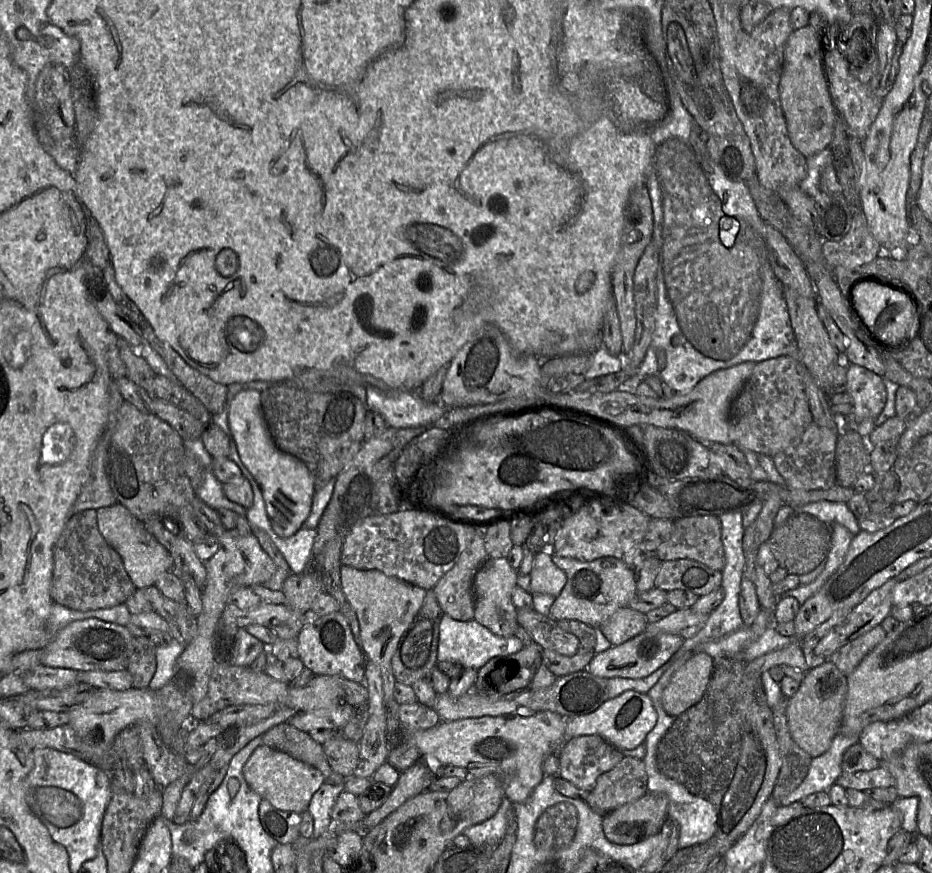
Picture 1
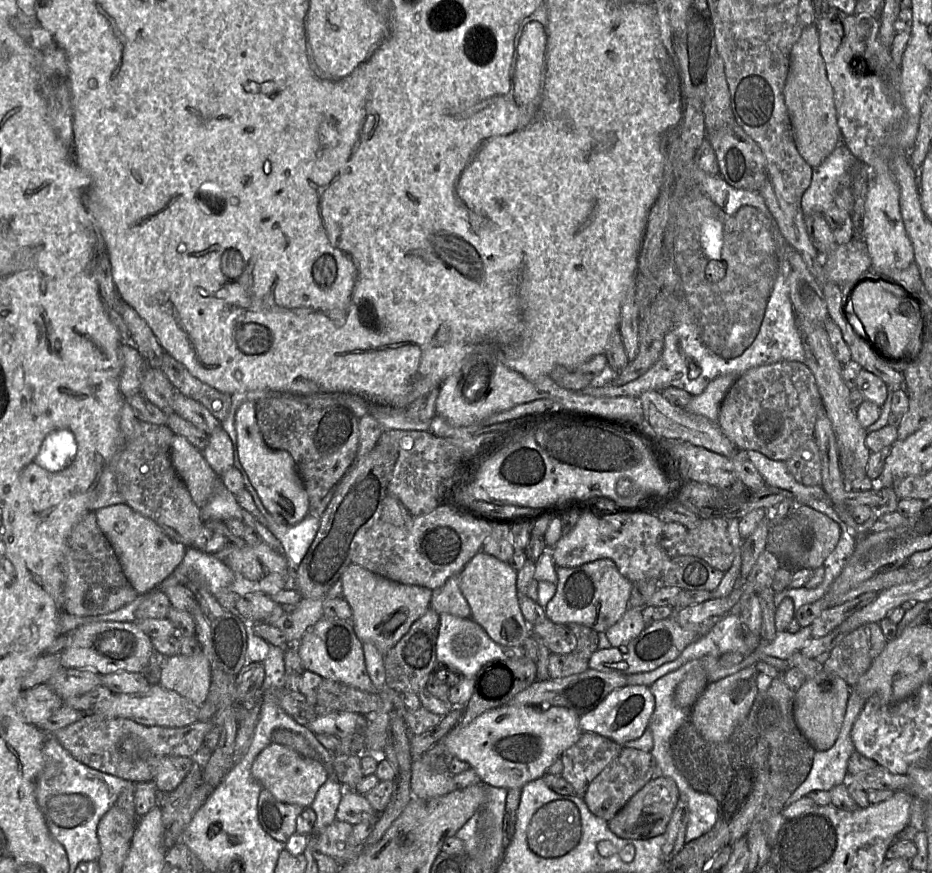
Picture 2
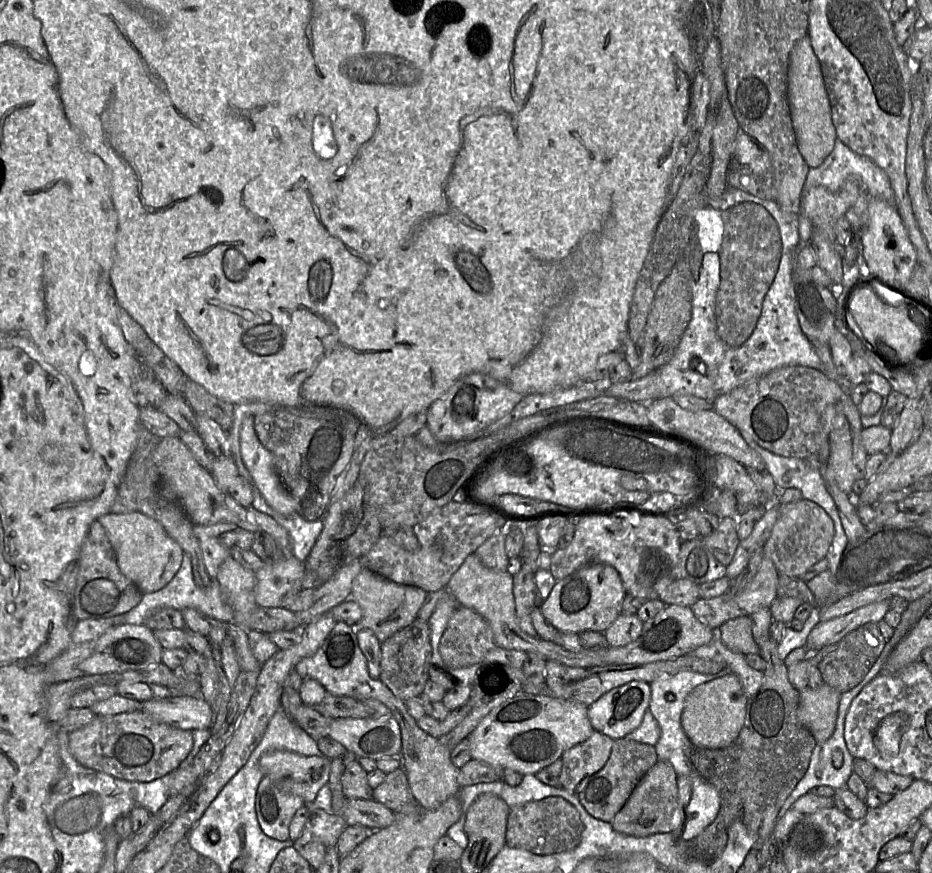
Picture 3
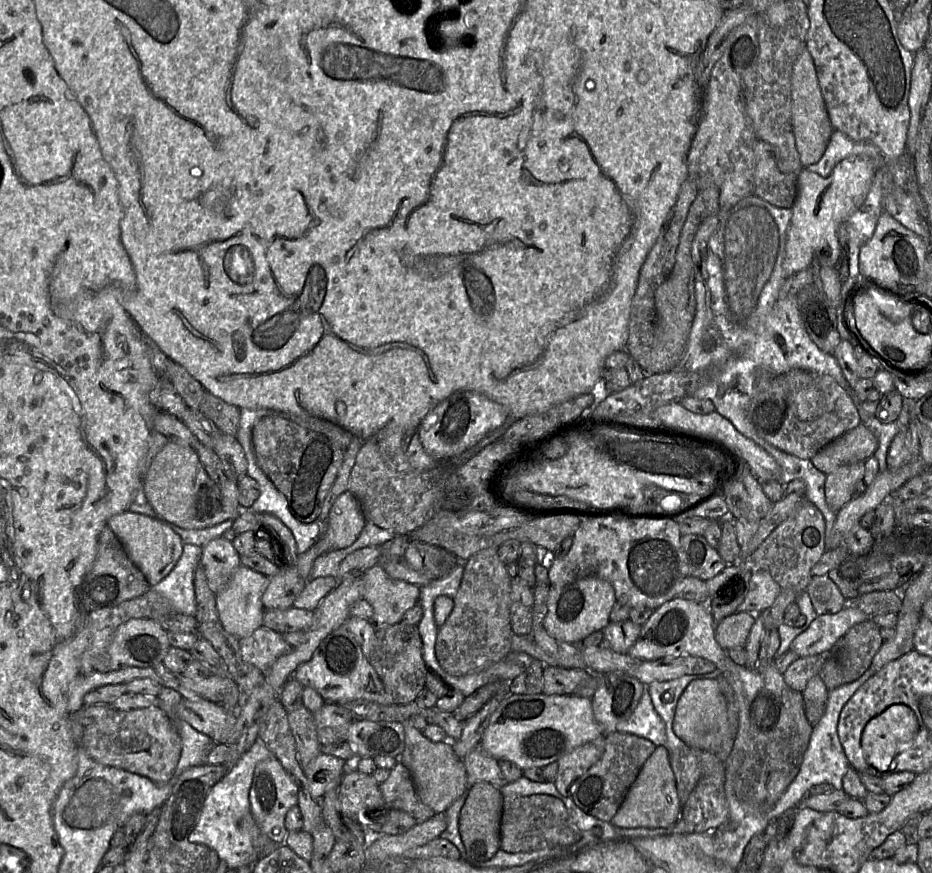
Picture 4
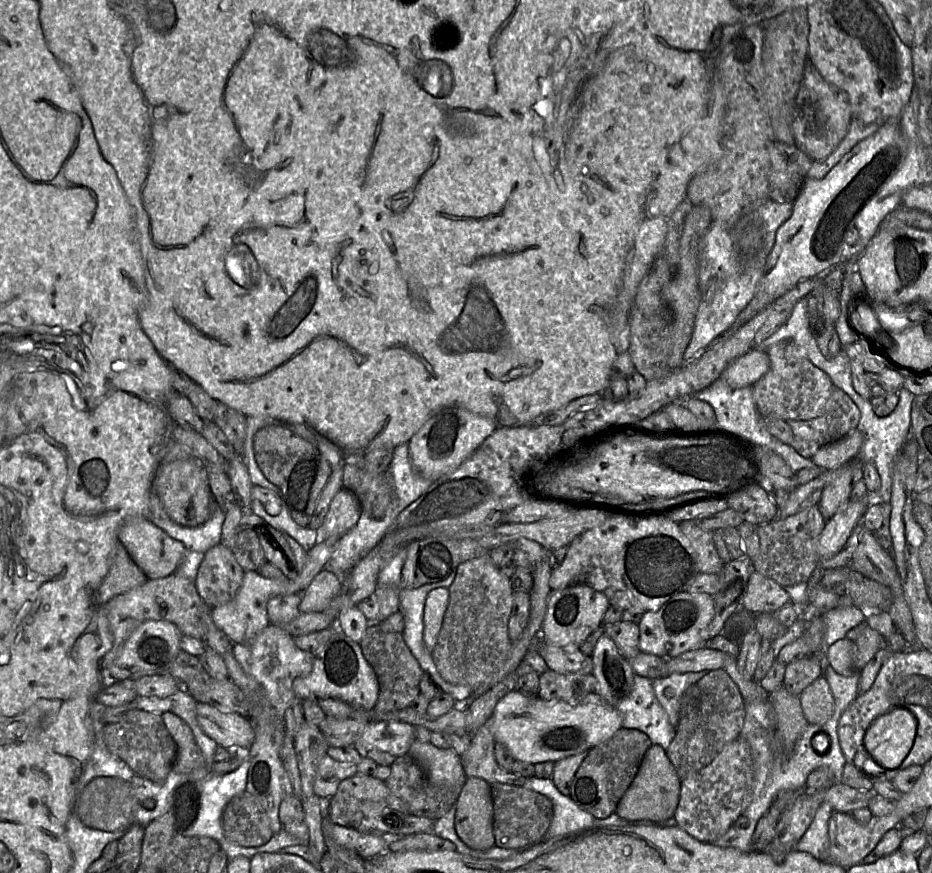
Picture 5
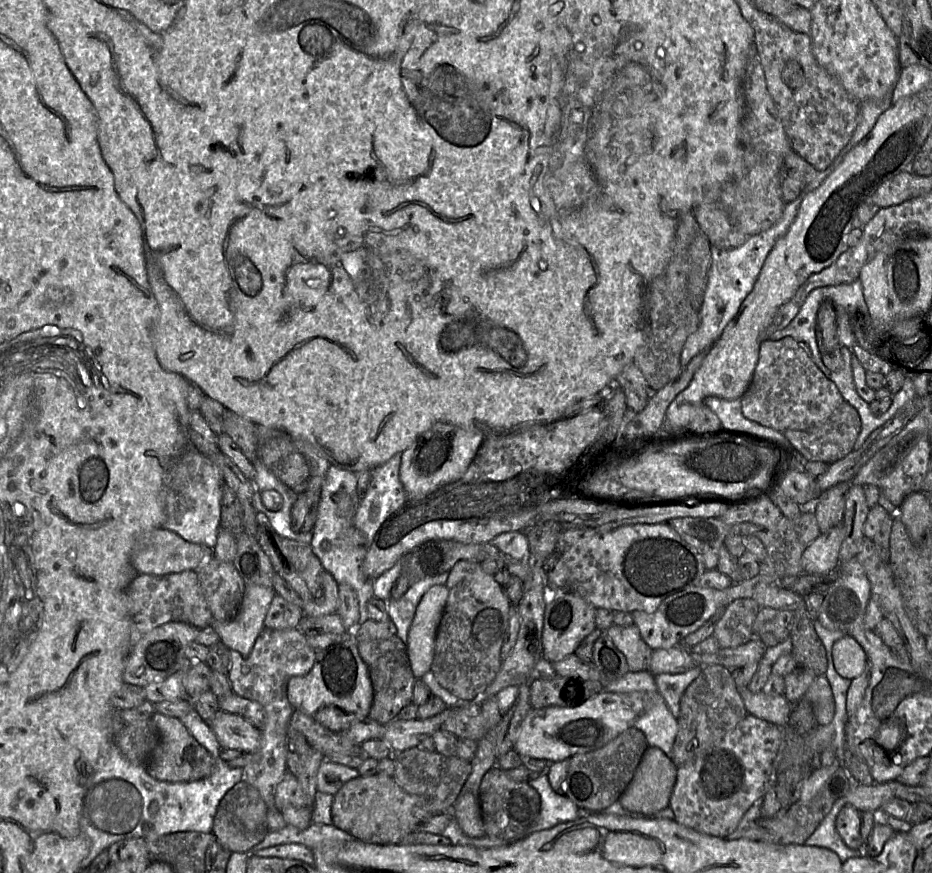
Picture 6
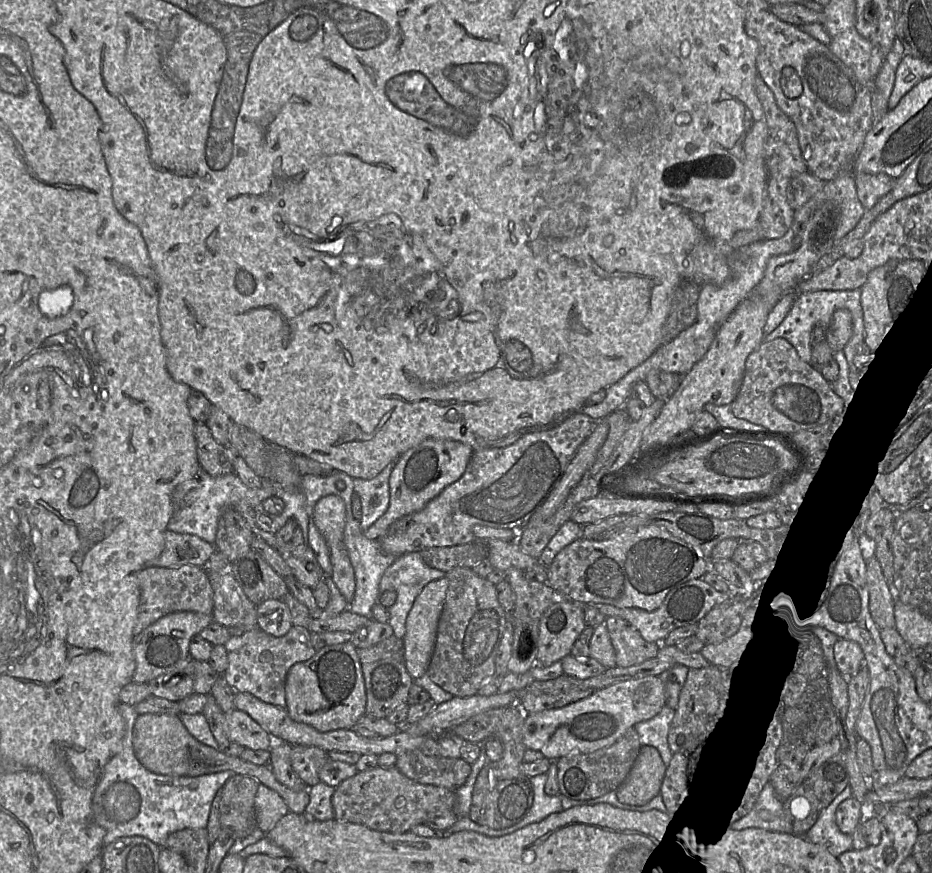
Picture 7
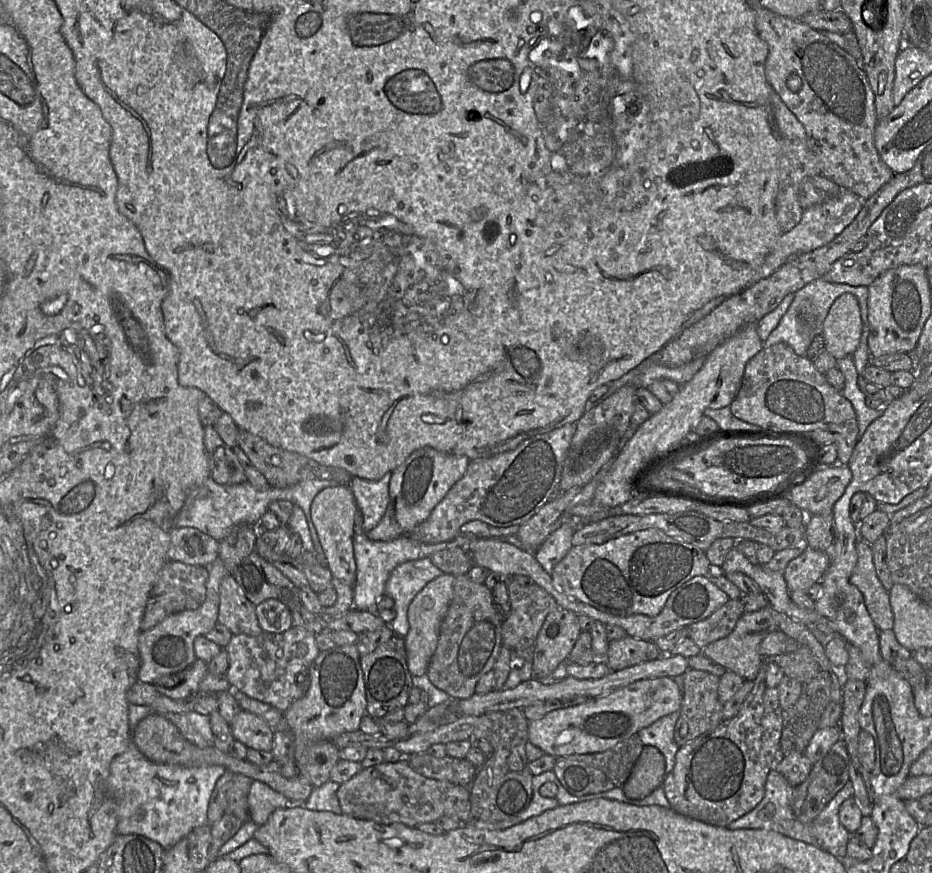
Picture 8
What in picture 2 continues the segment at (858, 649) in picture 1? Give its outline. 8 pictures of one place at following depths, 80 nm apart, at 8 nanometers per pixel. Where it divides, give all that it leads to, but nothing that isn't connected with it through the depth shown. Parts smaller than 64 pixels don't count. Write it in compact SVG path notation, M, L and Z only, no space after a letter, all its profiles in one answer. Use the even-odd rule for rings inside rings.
M879 623L865 624L845 635L833 647L821 669L840 677L852 689L886 644Z

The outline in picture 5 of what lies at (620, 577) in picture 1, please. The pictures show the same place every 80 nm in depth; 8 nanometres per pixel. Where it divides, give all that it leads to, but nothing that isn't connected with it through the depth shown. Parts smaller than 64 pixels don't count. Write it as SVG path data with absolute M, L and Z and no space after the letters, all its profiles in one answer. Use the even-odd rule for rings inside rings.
M585 584L551 590L542 624L541 639L558 647L579 647L593 631L603 626L603 616L609 606L609 600L604 593Z

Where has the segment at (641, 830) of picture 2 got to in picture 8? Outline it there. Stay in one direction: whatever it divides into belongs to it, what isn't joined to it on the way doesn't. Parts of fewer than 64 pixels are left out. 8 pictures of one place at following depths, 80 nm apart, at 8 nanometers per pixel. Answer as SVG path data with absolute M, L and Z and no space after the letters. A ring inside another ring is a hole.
M644 745L628 779L622 786L624 794L633 800L643 799L662 786L665 776L663 754L654 746Z

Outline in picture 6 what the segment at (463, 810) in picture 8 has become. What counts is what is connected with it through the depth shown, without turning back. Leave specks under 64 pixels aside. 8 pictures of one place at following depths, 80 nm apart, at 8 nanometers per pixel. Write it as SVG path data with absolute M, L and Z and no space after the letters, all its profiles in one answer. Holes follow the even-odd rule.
M377 773L345 782L333 797L332 824L353 837L375 844L400 844L421 822L434 815L432 802L405 792L392 776Z

